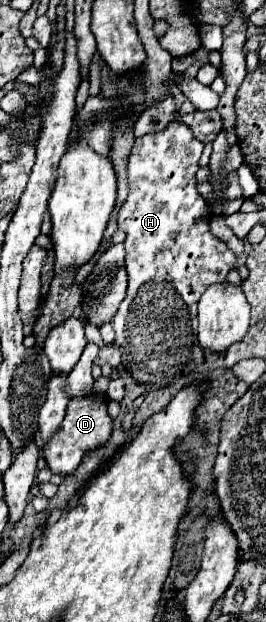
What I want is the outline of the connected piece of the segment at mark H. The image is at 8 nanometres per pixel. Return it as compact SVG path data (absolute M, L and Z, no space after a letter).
M169 122L165 130L151 132L135 138L129 164L129 196L119 208L117 226L127 234L125 238L125 266L129 276L127 296L113 318L115 346L121 350L121 364L137 384L167 386L187 372L203 366L203 350L197 346L197 302L205 288L217 282L225 282L235 268L235 254L211 234L209 218L211 206L199 194L195 172L199 170L199 158L203 142L199 142L191 128L181 122Z

